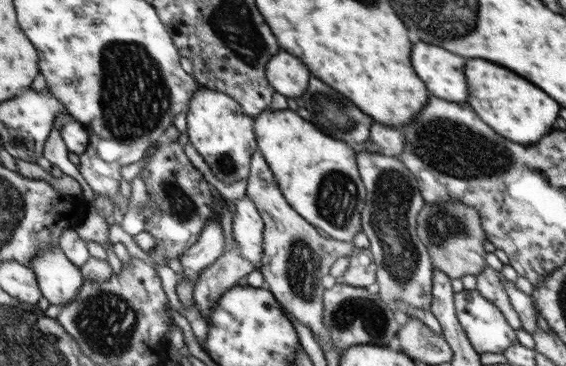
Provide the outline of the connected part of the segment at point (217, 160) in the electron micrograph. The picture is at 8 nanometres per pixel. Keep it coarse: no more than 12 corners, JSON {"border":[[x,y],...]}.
{"border":[[200,86],[189,143],[225,185],[249,176],[253,116]]}

